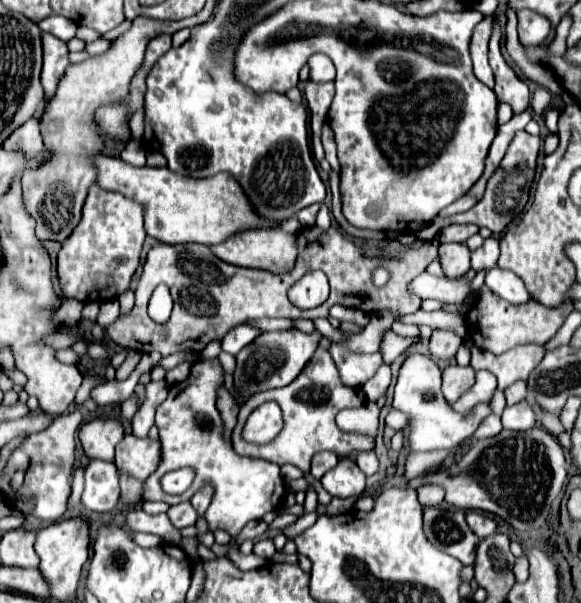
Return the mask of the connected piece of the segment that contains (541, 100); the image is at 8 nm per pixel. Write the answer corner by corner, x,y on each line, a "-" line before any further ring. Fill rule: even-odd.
538,88
533,92
531,107
537,114
542,114
551,103
552,95
545,88

